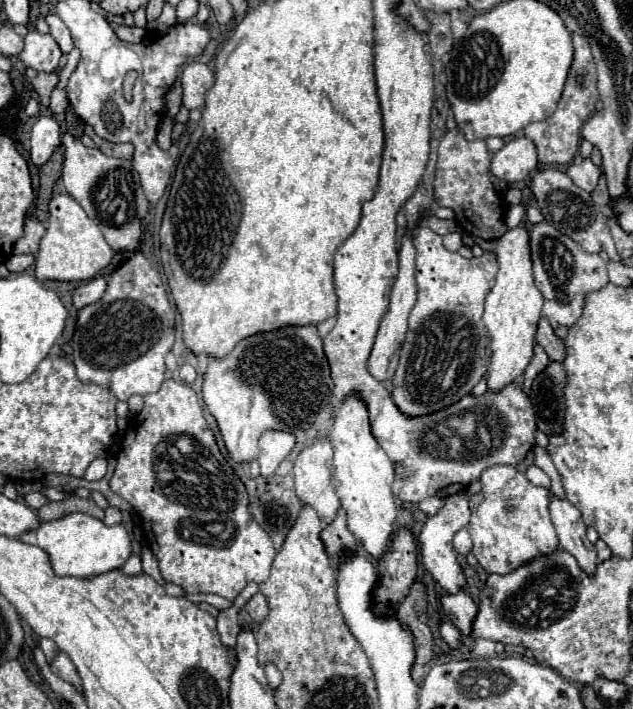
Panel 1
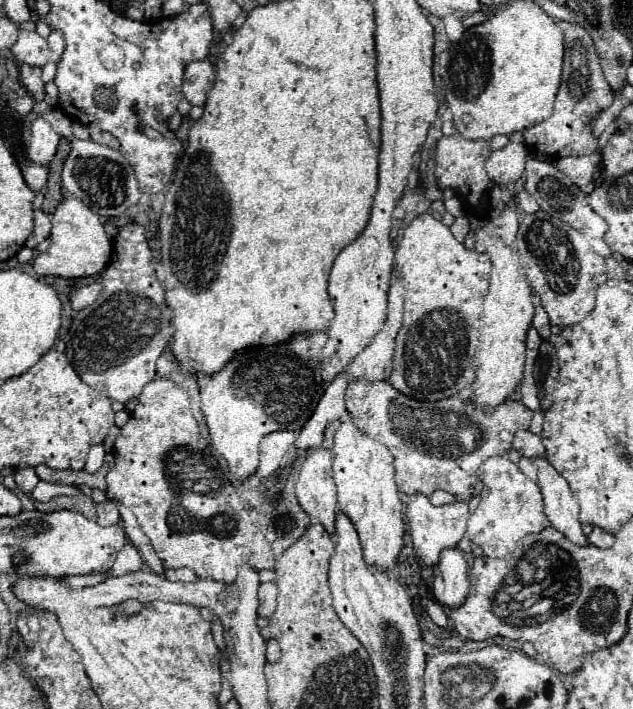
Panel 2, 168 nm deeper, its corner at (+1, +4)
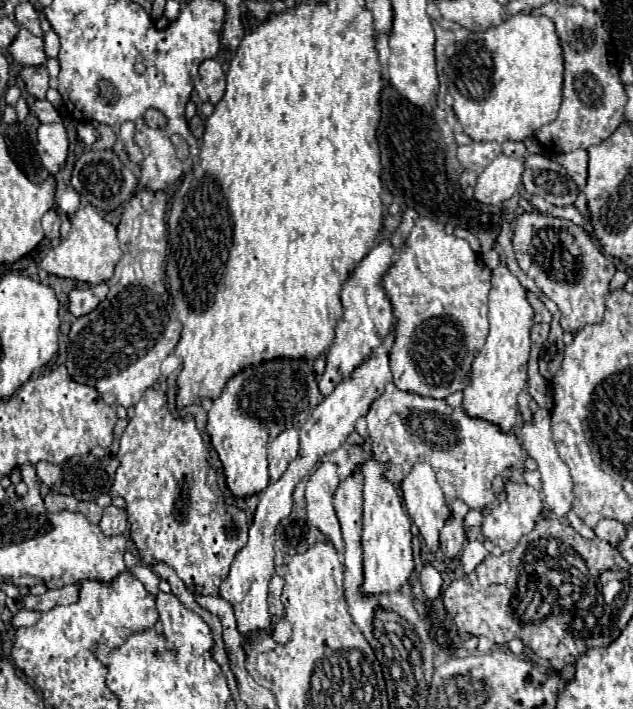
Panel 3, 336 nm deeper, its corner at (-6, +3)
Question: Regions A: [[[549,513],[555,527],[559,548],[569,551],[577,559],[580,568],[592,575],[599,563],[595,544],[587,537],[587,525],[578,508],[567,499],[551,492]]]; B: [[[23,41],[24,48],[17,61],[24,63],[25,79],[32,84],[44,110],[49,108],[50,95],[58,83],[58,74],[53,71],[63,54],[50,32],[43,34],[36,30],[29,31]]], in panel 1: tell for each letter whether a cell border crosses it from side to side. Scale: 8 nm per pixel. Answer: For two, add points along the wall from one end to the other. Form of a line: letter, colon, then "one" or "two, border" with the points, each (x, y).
A: one
B: two, border (24, 68), (31, 67), (38, 71), (52, 72)

